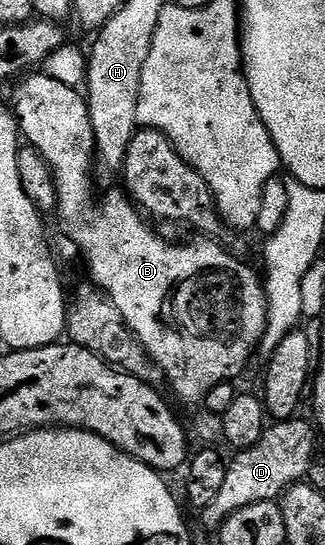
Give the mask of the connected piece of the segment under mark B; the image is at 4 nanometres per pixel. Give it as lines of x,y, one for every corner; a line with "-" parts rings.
35,72
35,77
27,76
22,86
18,89
18,109
16,108
16,116
18,119
18,128
21,136
26,137
29,144
36,151
40,151
44,155
48,164
54,172
54,182
58,188
58,208
57,216
62,216
62,221
66,224
66,233
74,240
76,248
82,252
82,257
86,260
86,265
90,268
90,273
94,276
93,284
110,300
116,307
116,311
120,311
120,315
125,319
126,325
133,331
134,336
148,351
151,359
162,368
162,376
168,382
170,381
170,389
183,401
186,405
201,406
205,402
208,391
212,391
212,387
216,387
225,381
233,382
234,377
238,377
246,369
246,364
250,361
250,356
254,352
259,352
262,337
266,334
266,320
269,317
269,305
266,302
266,286
263,278
250,265
245,265
238,257
233,257
224,246
218,242
218,239
211,239
206,235
195,236
195,241
190,241
187,245
173,245
170,241
165,241
156,230
155,226
136,208
133,200
125,192
110,193
103,199
102,205
94,202
94,169
96,173
96,150
94,148
94,128
92,127
92,119
90,118
90,106
87,98
81,92
77,93
73,84
67,83
61,76
45,77
44,74

